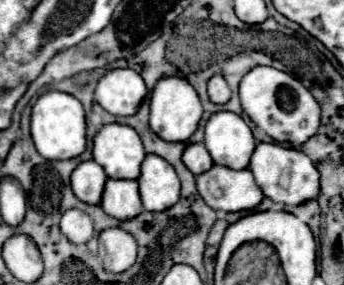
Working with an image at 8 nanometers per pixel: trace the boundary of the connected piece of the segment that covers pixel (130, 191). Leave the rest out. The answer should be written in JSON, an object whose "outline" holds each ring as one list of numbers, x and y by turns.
{"outline":[[108,178,104,192,102,192,100,206,104,208,106,214,110,214,118,220,128,220,128,218,138,216,142,212,138,182]]}

